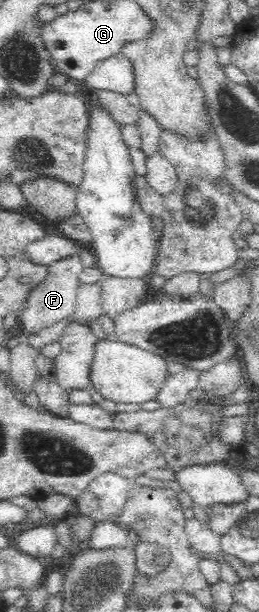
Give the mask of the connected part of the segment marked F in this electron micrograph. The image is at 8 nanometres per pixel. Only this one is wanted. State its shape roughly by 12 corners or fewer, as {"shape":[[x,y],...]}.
{"shape":[[80,253],[47,266],[27,293],[19,328],[39,333],[73,314]]}

